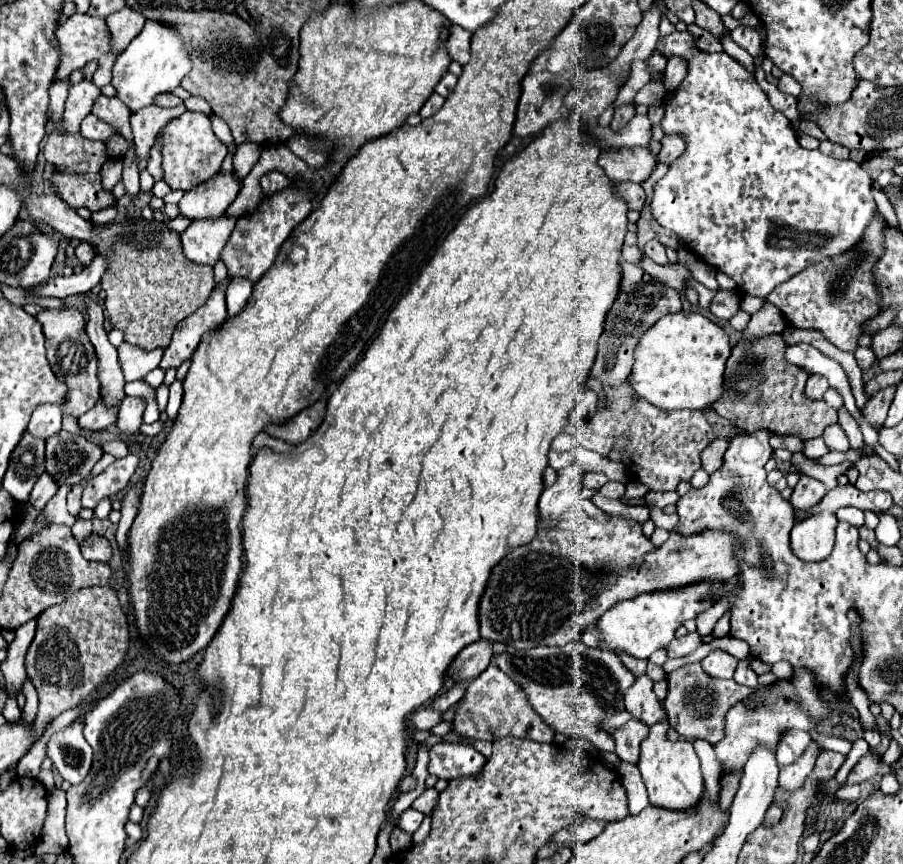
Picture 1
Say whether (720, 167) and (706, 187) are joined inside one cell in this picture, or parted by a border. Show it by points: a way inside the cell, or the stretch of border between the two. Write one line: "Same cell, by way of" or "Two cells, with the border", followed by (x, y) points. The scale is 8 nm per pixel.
Same cell, by way of (713, 177)

